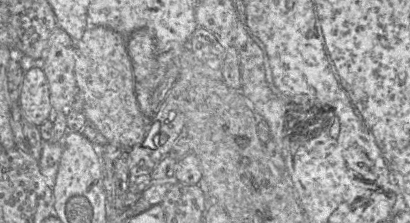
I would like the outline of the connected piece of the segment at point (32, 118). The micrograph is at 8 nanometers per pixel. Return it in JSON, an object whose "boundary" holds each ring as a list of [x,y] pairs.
{"boundary":[[[34,67],[25,72],[19,105],[25,118],[37,127],[47,119],[52,119],[54,111],[50,88],[40,67]]]}

